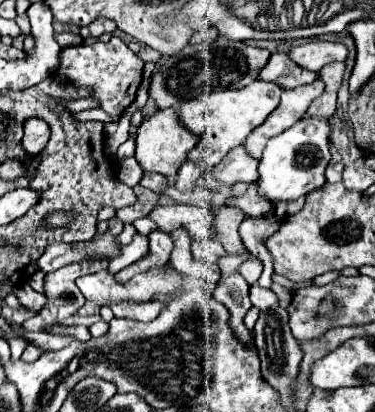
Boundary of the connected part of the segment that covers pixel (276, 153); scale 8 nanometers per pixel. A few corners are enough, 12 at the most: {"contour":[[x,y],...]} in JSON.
{"contour":[[302,117],[272,137],[258,195],[296,201],[326,183],[326,119]]}

